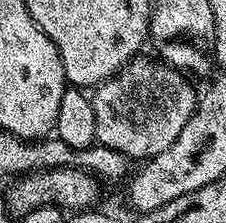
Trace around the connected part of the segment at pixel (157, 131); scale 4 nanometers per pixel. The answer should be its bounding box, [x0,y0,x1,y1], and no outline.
[92,55,199,159]

